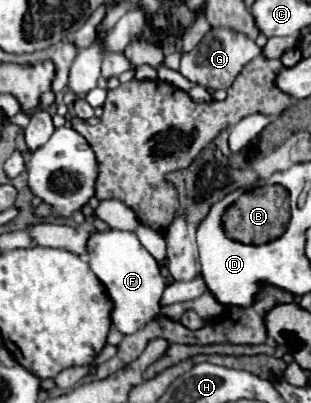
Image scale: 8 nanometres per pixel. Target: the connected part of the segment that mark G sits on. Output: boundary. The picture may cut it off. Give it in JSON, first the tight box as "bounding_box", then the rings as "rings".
{"bounding_box":[179,29,261,91],"rings":[[[211,29],[201,41],[199,45],[195,45],[191,51],[181,53],[181,67],[179,71],[195,85],[203,85],[209,91],[217,91],[217,89],[227,89],[235,77],[239,75],[239,71],[253,59],[261,55],[261,47],[255,45],[255,41],[251,41],[249,37],[245,37],[243,33],[235,33],[231,29]]]}

